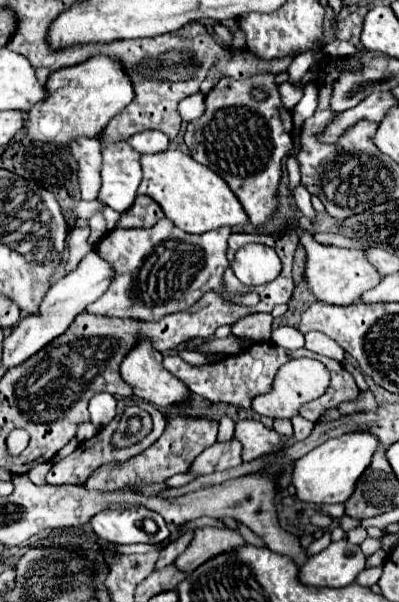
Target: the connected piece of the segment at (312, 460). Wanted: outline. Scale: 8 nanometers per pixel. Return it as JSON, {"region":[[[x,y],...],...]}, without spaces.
{"region":[[[349,432],[313,448],[309,454],[297,460],[293,470],[291,482],[297,488],[297,498],[311,504],[345,504],[351,498],[365,466],[371,464],[377,448],[379,438],[371,432]]]}

